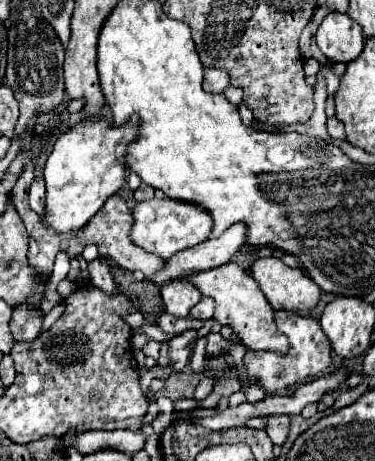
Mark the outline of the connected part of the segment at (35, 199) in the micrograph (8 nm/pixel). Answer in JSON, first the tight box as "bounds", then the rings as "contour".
{"bounds":[30,177,46,215],"contour":[[[36,177],[30,185],[30,209],[36,211],[38,215],[42,215],[42,209],[44,209],[44,195],[46,195],[44,179]]]}

